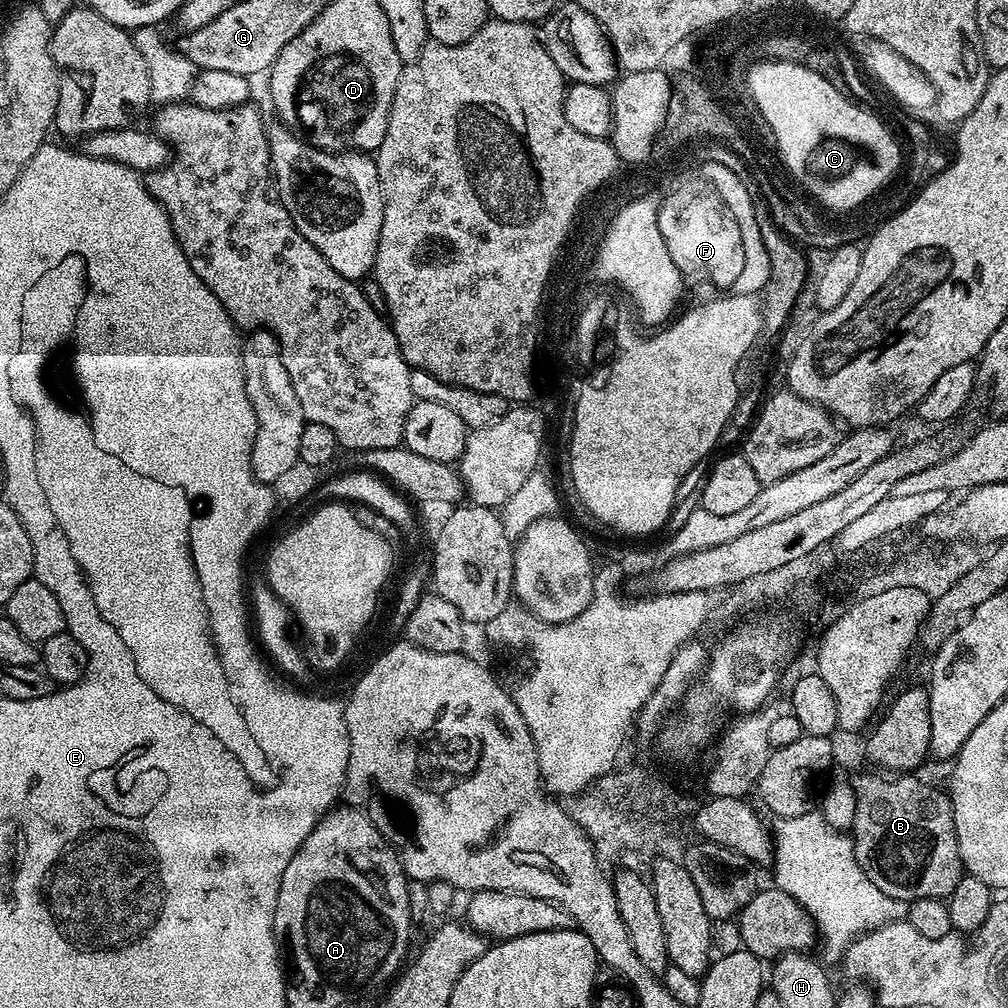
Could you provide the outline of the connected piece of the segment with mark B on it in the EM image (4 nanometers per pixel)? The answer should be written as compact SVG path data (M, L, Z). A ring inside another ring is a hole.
M876 770L871 771L864 772L861 776L856 774L851 777L852 785L856 790L857 813L854 816L850 835L854 846L854 854L858 858L858 866L862 866L866 878L870 878L870 882L874 882L874 886L878 886L878 890L882 890L882 894L890 894L890 898L909 901L918 898L948 897L954 890L954 886L958 886L961 876L965 875L964 864L960 860L960 851L958 850L958 834L954 826L954 810L952 809L949 793L947 791L939 792L938 789L931 788L926 781L919 780L919 775L916 774L881 774Z

